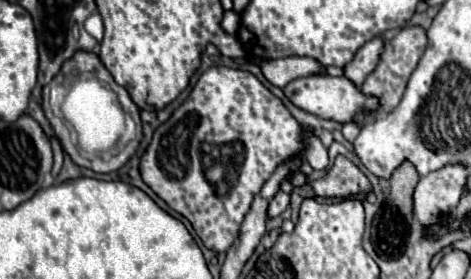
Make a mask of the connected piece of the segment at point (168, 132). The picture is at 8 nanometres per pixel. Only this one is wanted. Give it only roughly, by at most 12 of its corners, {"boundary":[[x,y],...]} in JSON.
{"boundary":[[212,66],[140,174],[226,252],[254,196],[320,138],[254,74]]}

